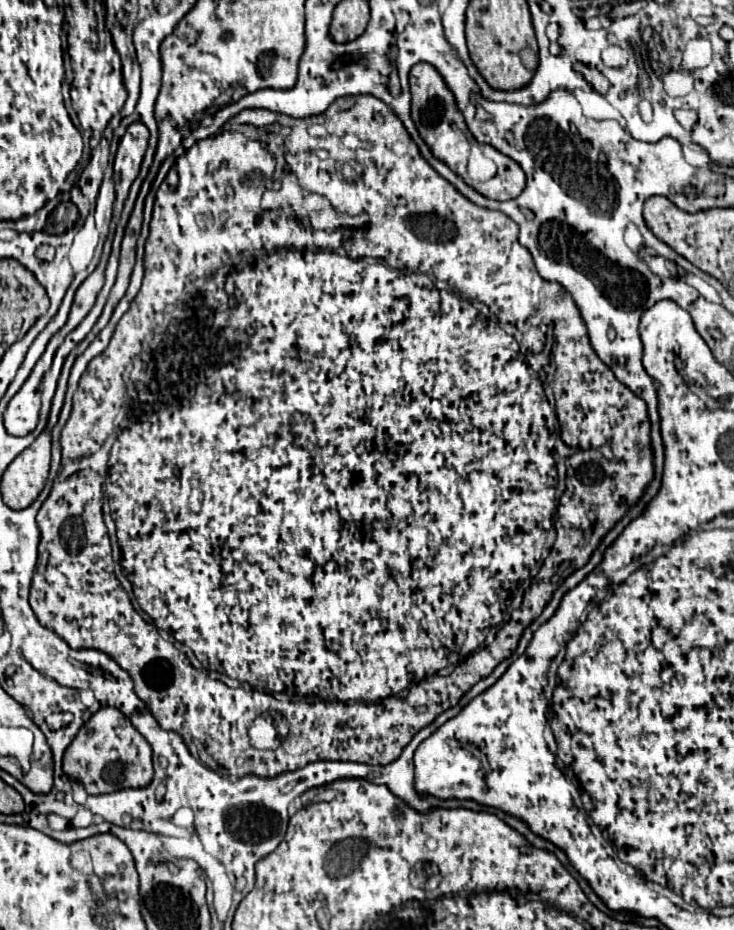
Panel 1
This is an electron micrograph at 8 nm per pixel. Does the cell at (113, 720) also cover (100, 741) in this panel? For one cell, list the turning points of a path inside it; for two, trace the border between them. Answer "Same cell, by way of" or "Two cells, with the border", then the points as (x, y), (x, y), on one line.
Same cell, by way of (105, 727)

